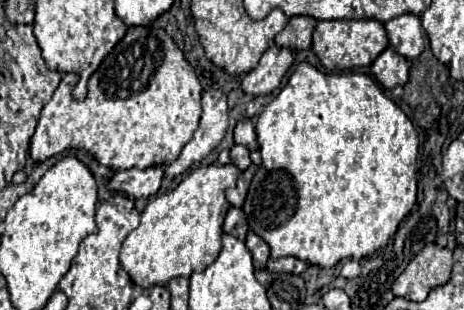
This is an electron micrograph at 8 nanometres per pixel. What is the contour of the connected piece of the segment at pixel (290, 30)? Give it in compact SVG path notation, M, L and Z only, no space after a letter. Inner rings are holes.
M293 16L287 26L275 36L277 46L285 46L293 52L307 50L311 46L311 34L315 30L317 20L311 16Z

